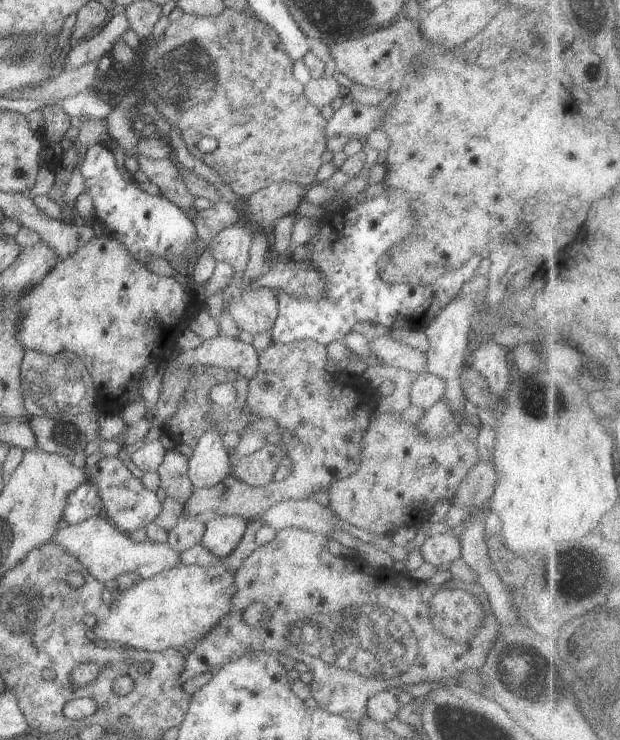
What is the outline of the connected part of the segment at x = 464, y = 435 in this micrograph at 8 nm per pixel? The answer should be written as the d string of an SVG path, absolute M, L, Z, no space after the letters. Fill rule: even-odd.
M380 413L377 418L374 418L374 420L372 420L372 422L369 424L366 432L364 432L364 436L362 436L362 440L360 440L360 448L362 448L362 452L360 452L360 466L358 466L358 470L356 470L354 474L351 474L346 478L337 480L336 482L332 482L332 484L330 484L330 488L328 488L328 506L330 510L332 510L334 515L337 518L340 518L340 520L342 520L345 524L352 524L358 528L366 529L375 535L390 536L391 534L394 534L394 532L396 532L400 526L420 527L426 522L429 523L429 525L432 525L435 522L440 521L451 509L452 500L456 494L456 491L458 490L460 481L466 477L466 474L468 474L470 468L479 459L475 441L480 430L480 425L481 424L476 420L461 423L455 434L449 436L448 439L441 440L420 434L420 430L416 428L415 424L412 424L410 421L401 422L398 420L398 417L395 413Z

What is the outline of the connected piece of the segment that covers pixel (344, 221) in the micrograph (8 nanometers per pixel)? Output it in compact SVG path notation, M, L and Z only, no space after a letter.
M383 188L380 194L376 194L374 199L366 198L365 200L360 193L355 194L355 197L356 200L362 200L362 202L356 206L344 205L339 211L329 212L325 217L320 218L316 236L307 243L308 250L310 250L308 266L312 266L314 270L318 270L324 276L326 288L320 294L320 298L300 300L300 298L294 298L282 290L277 290L278 316L270 330L274 343L290 344L290 342L298 340L314 340L314 342L327 345L334 340L341 340L346 333L352 330L352 326L360 321L372 322L372 324L386 326L389 330L395 331L406 331L410 328L424 330L428 326L428 322L432 318L436 318L436 314L457 297L464 282L468 282L468 278L472 278L476 274L478 262L466 263L458 268L458 274L444 274L440 280L436 280L428 286L426 284L414 286L410 283L391 285L380 280L376 262L388 250L398 246L402 240L406 240L416 226L414 212L410 210L410 197L402 190L386 190L386 188Z

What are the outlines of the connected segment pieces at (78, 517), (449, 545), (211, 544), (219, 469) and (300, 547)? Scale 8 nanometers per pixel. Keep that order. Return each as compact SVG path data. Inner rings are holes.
M81 484L72 494L68 494L68 504L64 508L64 520L70 524L80 524L92 516L98 516L102 501L96 485Z
M453 533L428 536L420 550L424 563L434 568L458 560L462 556L461 551L459 539Z
M218 516L209 520L201 545L223 560L238 546L246 532L248 520L241 516Z
M207 430L199 440L192 446L192 456L189 458L189 478L195 488L214 488L224 478L231 475L232 464L228 450L222 443L223 432Z
M288 527L277 531L276 538L268 544L257 546L235 571L236 594L232 596L232 610L228 610L214 630L197 640L193 652L186 657L184 672L178 678L180 686L200 674L216 670L216 666L224 666L229 660L247 656L251 651L286 654L304 662L310 669L312 680L309 686L319 709L358 723L367 714L368 698L378 692L394 691L406 684L410 686L422 682L454 683L460 674L482 668L488 652L499 641L498 632L501 632L485 592L475 589L476 598L484 608L482 626L469 643L456 642L437 631L430 618L430 599L439 587L427 583L422 588L416 588L417 582L407 574L400 574L391 568L372 567L358 556L334 556L327 549L327 541L326 536L321 534ZM252 602L260 602L268 608L270 617L266 628L249 627L242 619L244 609Z

